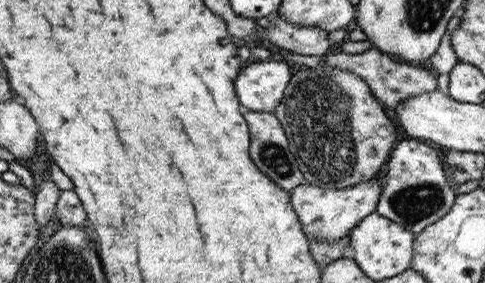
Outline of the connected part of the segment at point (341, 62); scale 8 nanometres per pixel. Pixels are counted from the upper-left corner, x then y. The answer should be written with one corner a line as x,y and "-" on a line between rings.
373,48
359,54
344,53
343,51
337,54
328,53
325,54
321,63
325,67
351,72
354,76
360,77
365,84
369,85
377,100
389,109
395,107
397,103
401,103
407,97
439,90
437,76
431,71
407,65
406,62
399,60
392,60
386,53

